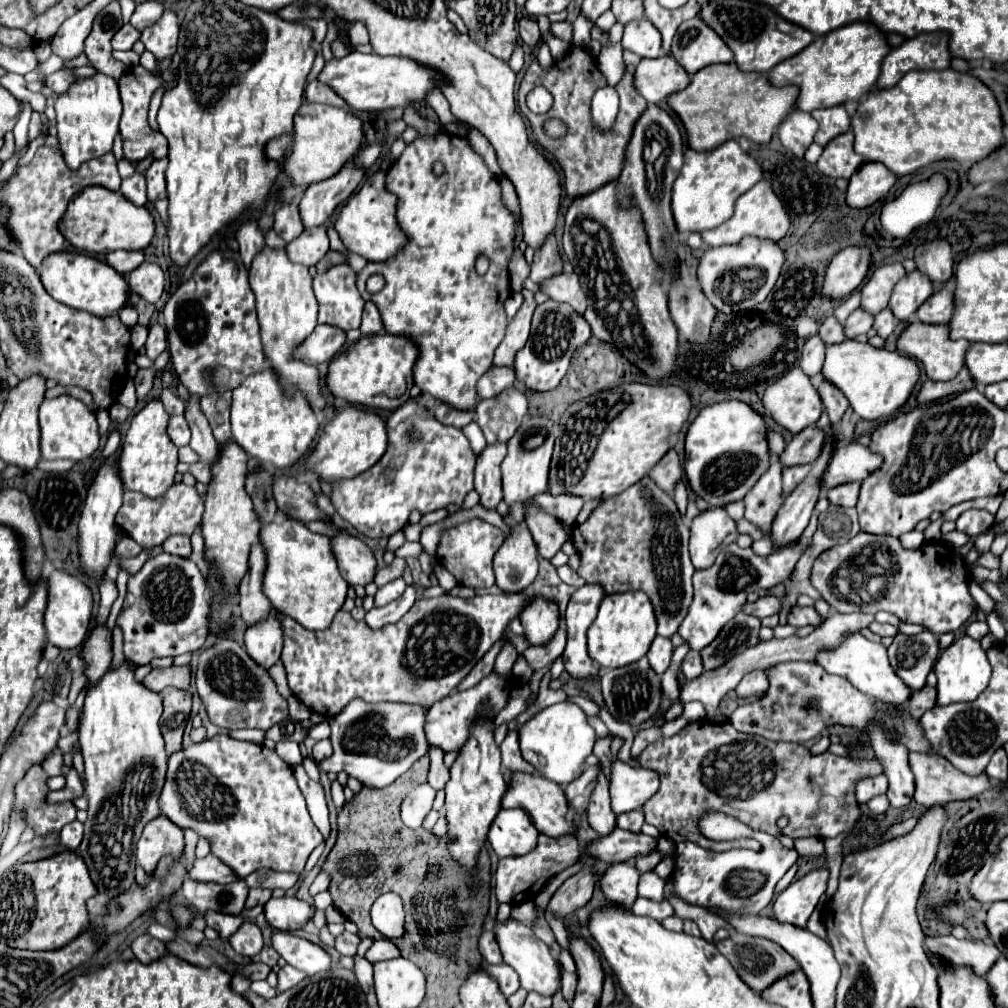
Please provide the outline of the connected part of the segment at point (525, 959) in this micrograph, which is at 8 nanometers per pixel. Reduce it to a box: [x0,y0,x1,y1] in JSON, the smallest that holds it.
[494,920,560,996]

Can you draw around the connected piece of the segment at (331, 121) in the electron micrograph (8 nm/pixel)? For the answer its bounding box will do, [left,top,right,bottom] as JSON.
[266,104,364,184]

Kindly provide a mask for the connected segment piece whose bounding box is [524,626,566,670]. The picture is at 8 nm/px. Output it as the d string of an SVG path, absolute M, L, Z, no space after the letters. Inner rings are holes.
M560 626L548 644L530 646L524 652L524 658L530 662L532 670L538 670L538 668L544 668L544 666L552 664L564 652L564 646L566 646L566 628Z

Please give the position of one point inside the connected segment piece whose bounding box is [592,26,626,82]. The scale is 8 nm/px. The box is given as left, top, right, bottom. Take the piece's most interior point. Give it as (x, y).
(610, 58)

